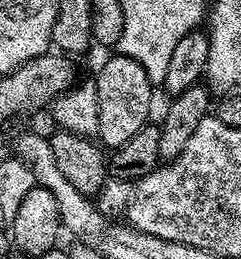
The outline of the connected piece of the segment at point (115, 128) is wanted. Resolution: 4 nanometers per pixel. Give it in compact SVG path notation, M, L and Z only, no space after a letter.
M112 54L112 59L107 59L100 69L99 75L94 76L97 85L97 106L101 109L99 114L98 142L104 148L114 149L125 145L137 129L148 126L151 115L151 90L153 84L145 73L145 69L133 57Z

